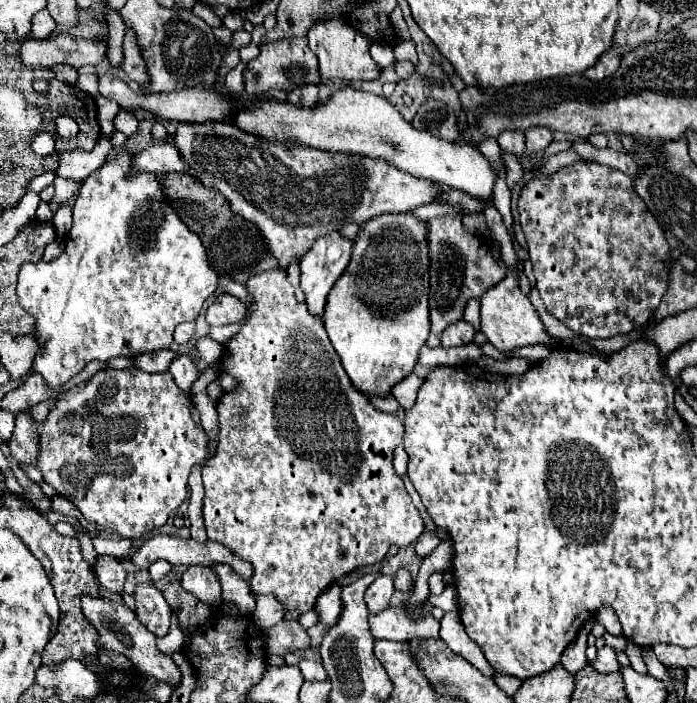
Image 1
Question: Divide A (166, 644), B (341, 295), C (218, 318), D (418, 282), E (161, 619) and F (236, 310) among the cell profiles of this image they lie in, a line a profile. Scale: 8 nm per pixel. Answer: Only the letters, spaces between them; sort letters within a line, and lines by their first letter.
A
B D
C F
E

